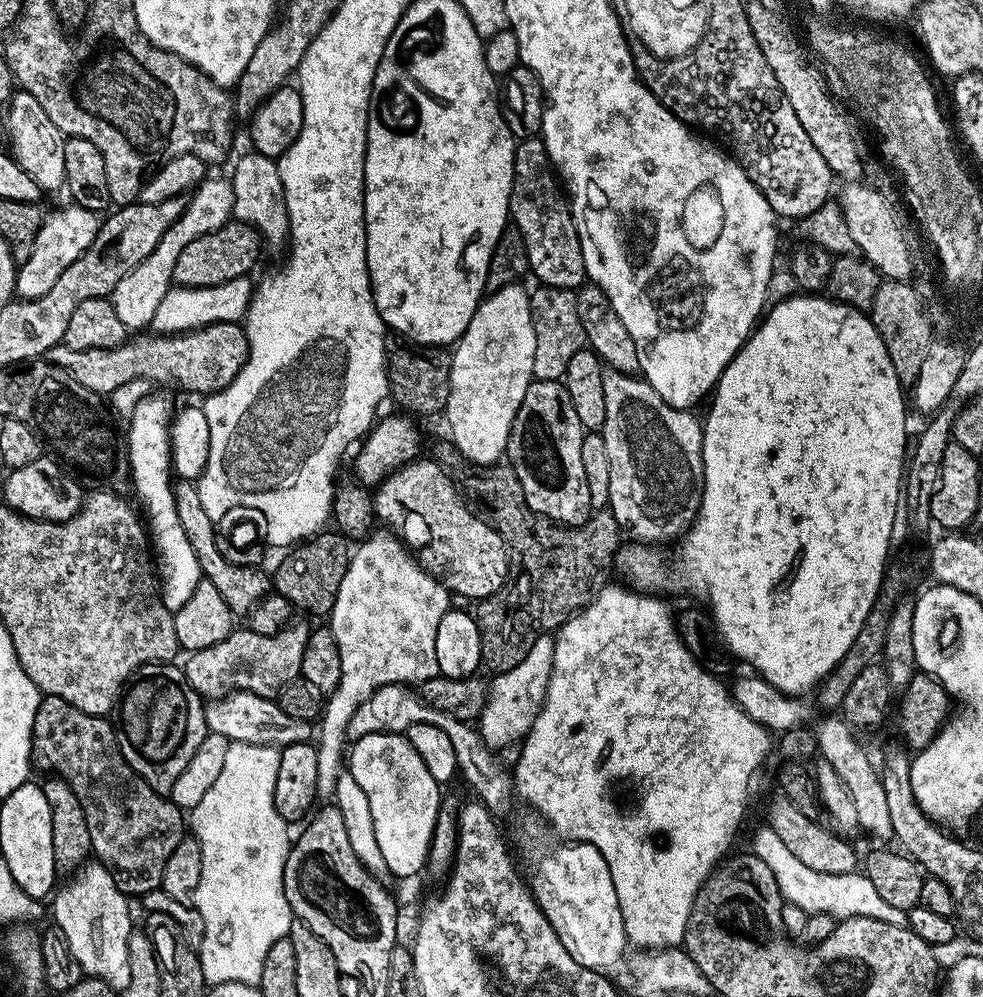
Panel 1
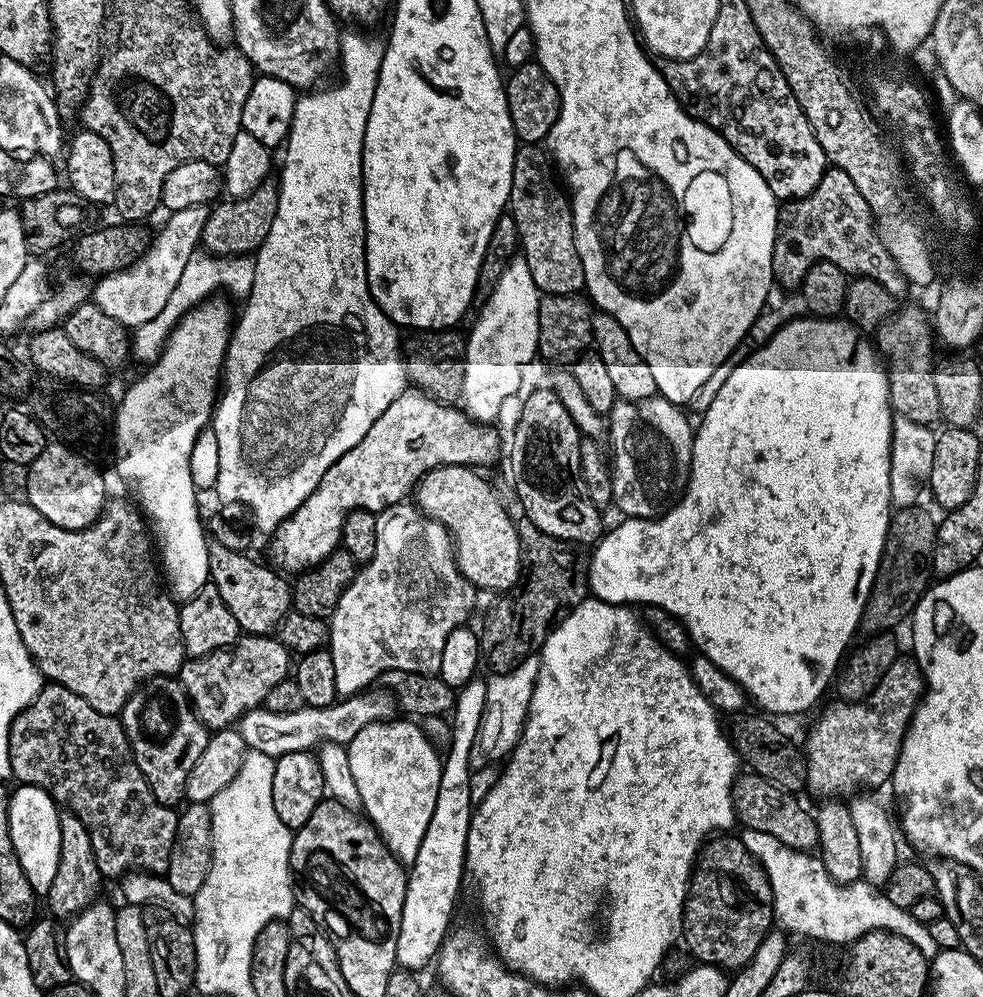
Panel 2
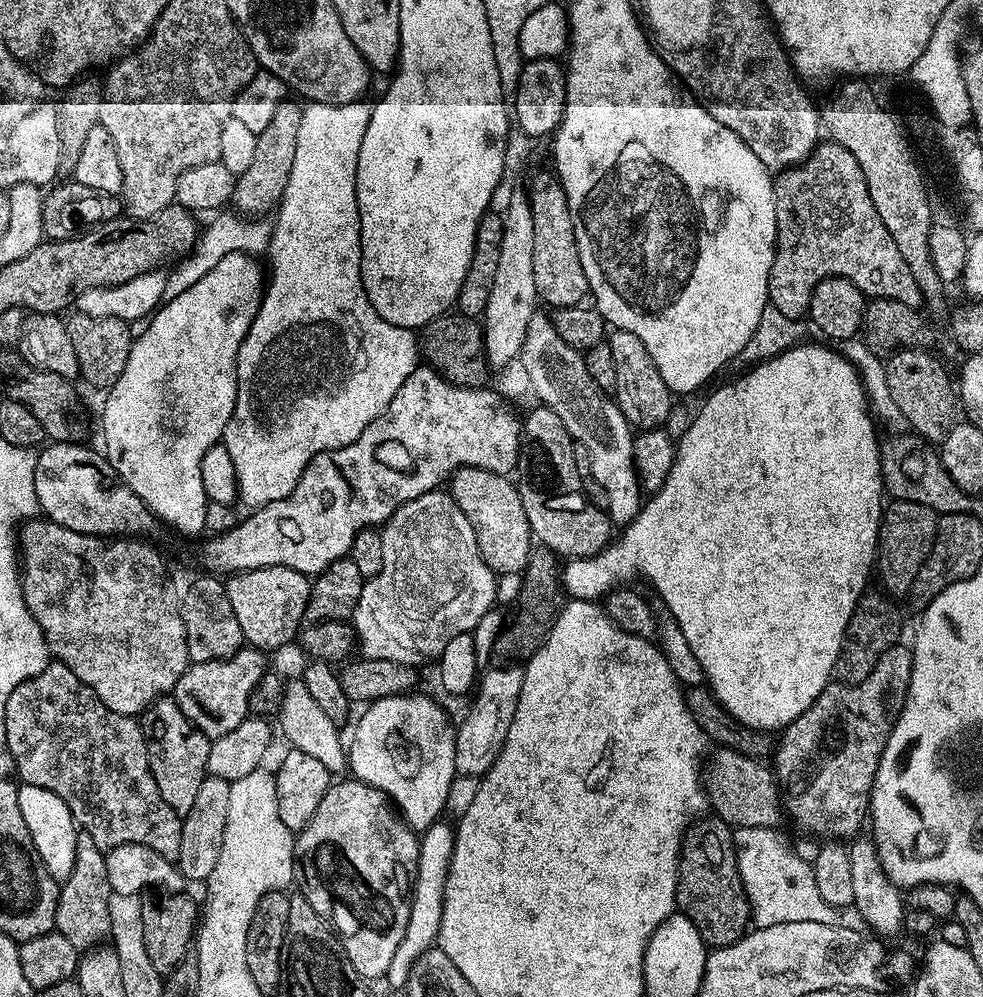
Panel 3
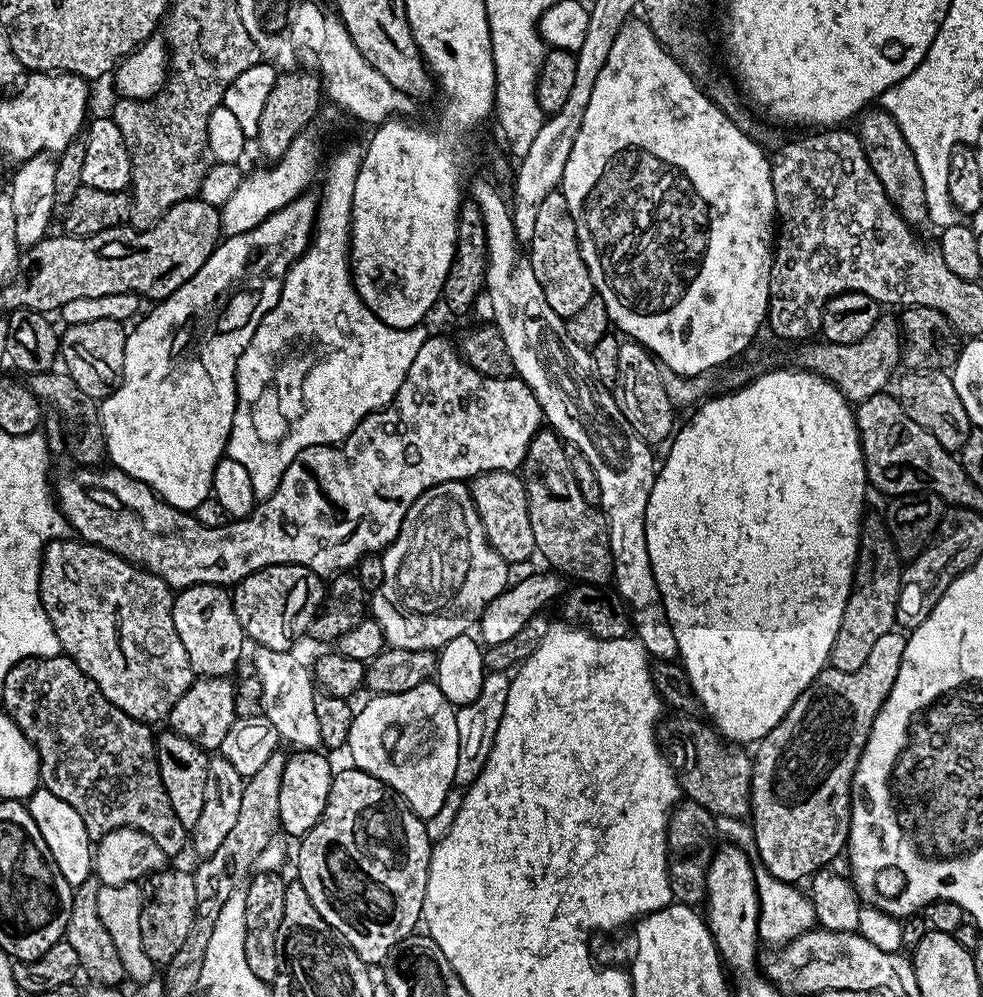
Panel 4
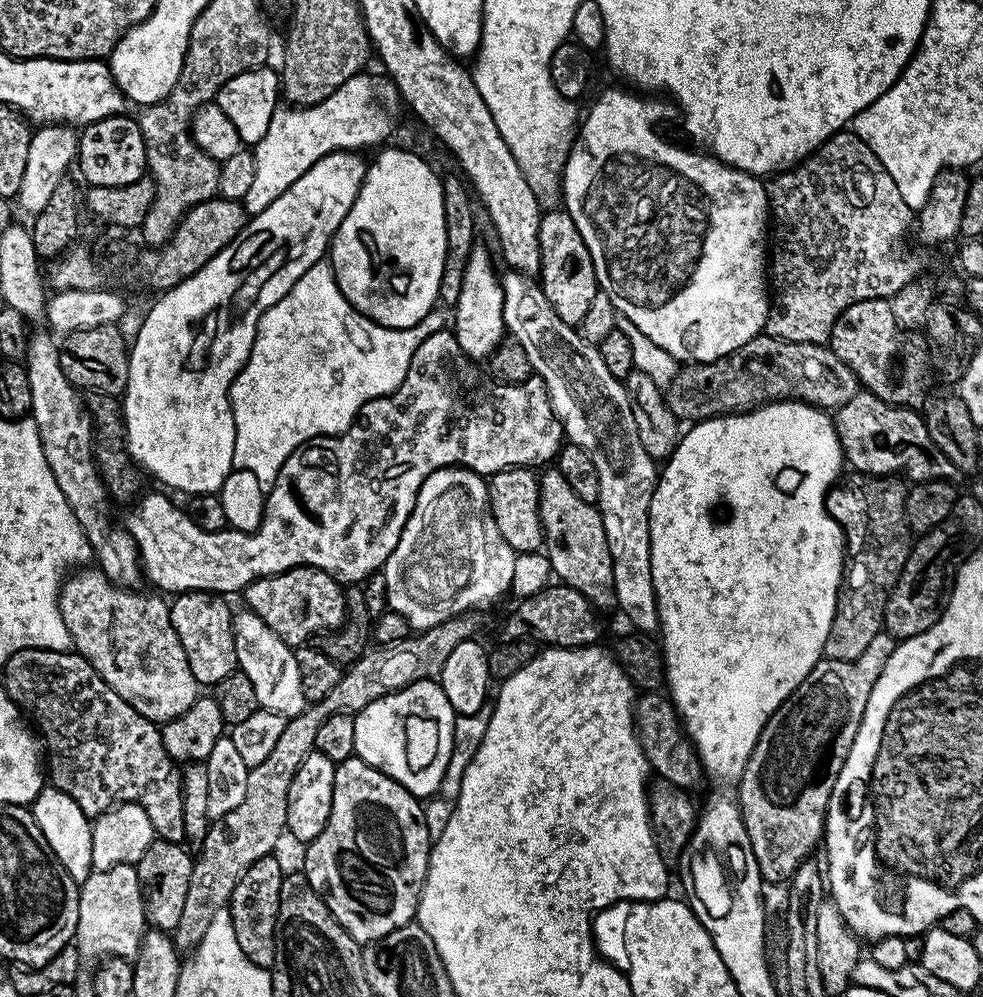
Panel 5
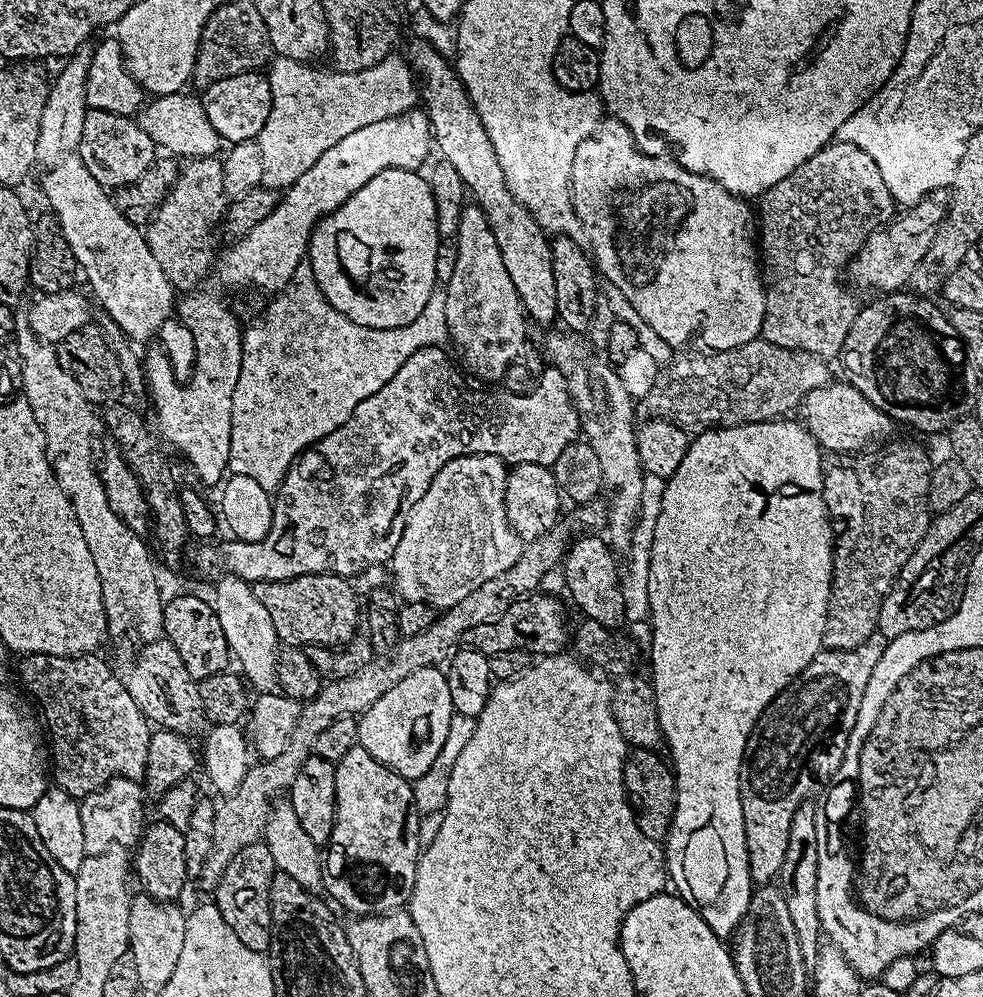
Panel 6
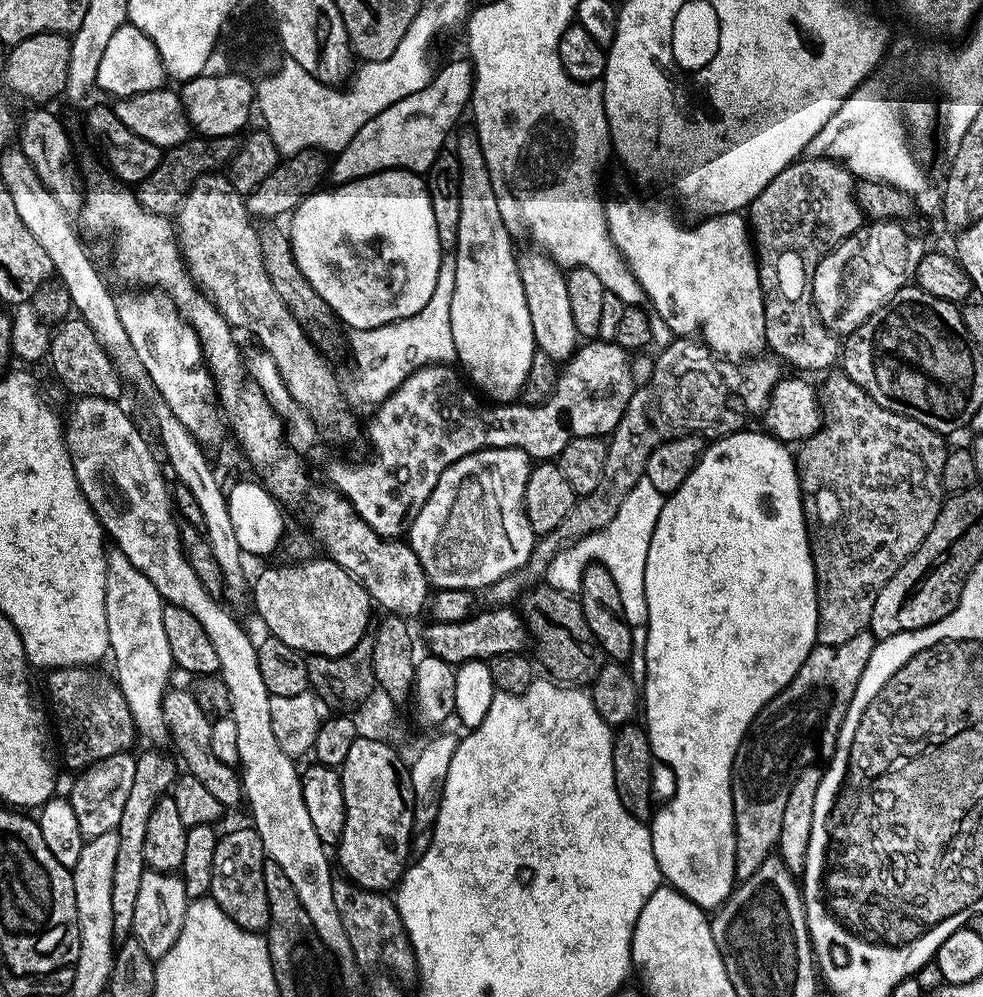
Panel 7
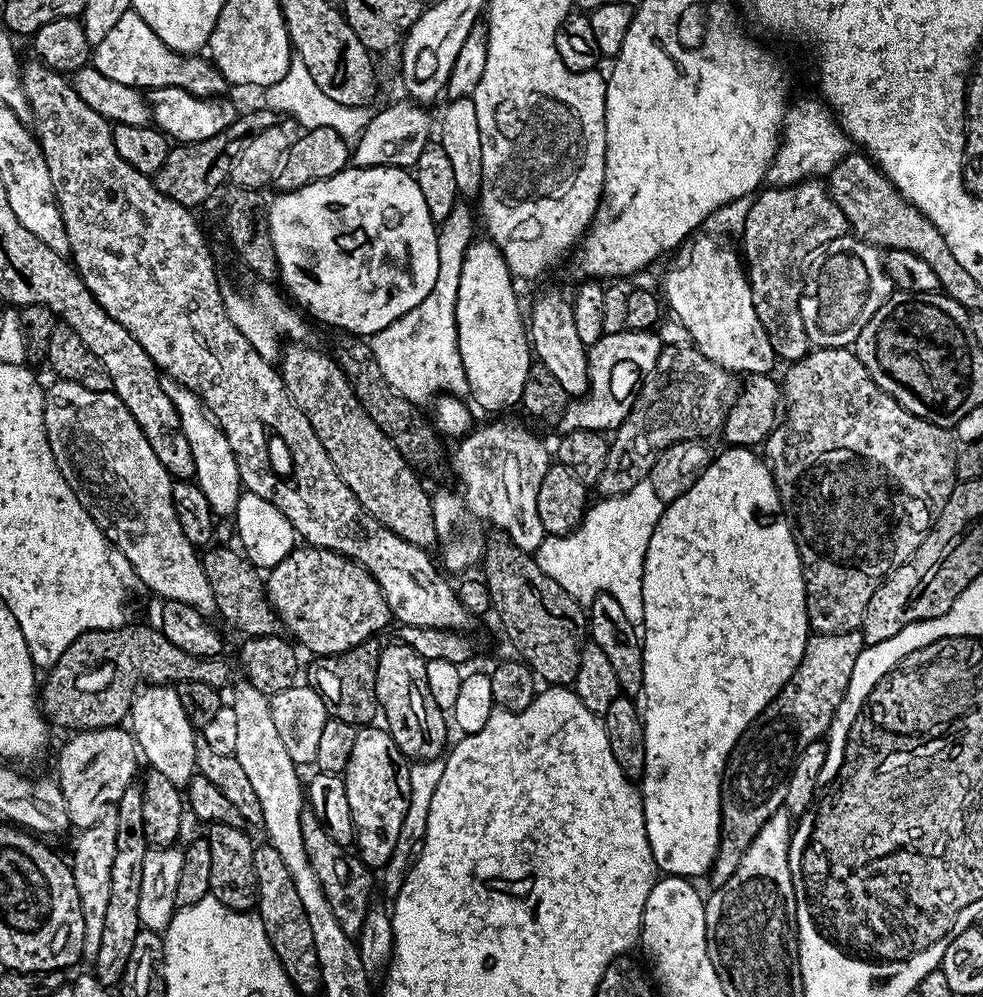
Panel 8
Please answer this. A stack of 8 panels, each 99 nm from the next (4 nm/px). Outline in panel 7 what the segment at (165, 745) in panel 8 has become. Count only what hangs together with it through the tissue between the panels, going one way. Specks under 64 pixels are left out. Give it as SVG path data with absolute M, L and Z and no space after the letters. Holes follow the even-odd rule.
M118 550L109 551L106 555L106 626L108 627L108 642L110 645L110 660L116 663L116 684L126 705L133 715L133 724L141 737L153 740L153 745L160 744L169 739L168 726L164 717L164 695L168 692L170 681L168 675L174 672L172 655L170 654L170 641L166 638L166 625L162 622L162 614L166 601L160 597L158 590L154 590L154 582L126 558Z

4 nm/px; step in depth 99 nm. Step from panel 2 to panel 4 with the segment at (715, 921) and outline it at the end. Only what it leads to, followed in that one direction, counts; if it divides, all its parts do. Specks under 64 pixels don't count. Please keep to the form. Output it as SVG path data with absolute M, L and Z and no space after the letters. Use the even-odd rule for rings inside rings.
M684 798L668 816L668 881L673 901L677 904L700 906L705 903L706 874L718 844L717 817L706 806Z

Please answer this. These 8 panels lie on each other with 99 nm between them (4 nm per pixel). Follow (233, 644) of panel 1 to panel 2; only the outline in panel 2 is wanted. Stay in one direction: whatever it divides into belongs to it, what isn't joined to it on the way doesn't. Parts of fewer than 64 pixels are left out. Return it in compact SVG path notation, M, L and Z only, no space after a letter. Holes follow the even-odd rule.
M244 634L237 639L236 643L227 648L219 648L208 656L194 656L185 659L178 673L178 679L188 692L188 699L192 702L192 708L200 716L200 721L209 730L219 730L235 725L244 713L252 708L263 705L266 694L278 686L278 682L289 679L290 676L290 653L288 647L281 640L271 635L254 636Z

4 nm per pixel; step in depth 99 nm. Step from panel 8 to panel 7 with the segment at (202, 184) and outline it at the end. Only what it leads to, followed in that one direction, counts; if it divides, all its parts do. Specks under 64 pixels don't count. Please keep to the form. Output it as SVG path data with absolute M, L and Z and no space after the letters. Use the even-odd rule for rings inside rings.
M210 136L190 138L185 144L179 144L177 148L167 149L161 155L158 166L154 166L154 174L150 174L150 178L146 178L141 184L135 185L134 191L138 202L154 214L171 217L196 180L229 167L230 157L237 147L236 136Z

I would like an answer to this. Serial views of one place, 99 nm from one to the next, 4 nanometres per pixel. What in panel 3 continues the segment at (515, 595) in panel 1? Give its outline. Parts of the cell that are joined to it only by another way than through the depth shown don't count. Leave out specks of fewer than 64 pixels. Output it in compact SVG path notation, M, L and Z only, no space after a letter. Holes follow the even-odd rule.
M533 547L522 579L524 585L520 588L521 596L516 604L516 613L501 628L490 650L490 664L493 668L515 668L527 664L529 658L546 642L552 623L566 603L566 593L562 587L562 564L556 553L549 548Z

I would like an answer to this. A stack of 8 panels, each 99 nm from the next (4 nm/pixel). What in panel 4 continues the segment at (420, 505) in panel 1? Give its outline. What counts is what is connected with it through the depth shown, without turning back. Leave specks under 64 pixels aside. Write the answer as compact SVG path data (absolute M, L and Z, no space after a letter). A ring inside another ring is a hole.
M515 471L483 472L471 481L470 487L488 545L496 551L501 561L520 564L534 556L536 543L534 530L530 526L530 510L523 479Z

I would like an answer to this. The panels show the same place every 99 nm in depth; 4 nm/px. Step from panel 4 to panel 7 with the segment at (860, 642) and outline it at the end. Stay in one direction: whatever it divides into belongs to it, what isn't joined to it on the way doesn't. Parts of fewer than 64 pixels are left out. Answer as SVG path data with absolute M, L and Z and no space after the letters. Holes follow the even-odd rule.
M831 376L818 388L822 409L820 428L799 445L800 452L798 448L795 458L816 575L816 643L838 646L868 628L882 586L894 578L896 571L922 546L926 534L930 534L930 526L934 526L946 499L942 466L949 449L944 448L945 437L930 430L930 426L878 406L849 376Z

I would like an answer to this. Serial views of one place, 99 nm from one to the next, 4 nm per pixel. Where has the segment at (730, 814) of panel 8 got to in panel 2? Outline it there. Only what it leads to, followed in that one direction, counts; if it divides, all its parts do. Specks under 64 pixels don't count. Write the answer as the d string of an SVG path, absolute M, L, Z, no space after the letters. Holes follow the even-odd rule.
M897 655L896 661L882 674L882 682L868 695L866 702L835 702L812 724L808 732L808 741L802 744L806 757L806 788L820 798L852 798L861 790L868 790L871 784L887 785L892 771L900 757L900 747L916 707L924 699L926 681L918 666L915 655Z

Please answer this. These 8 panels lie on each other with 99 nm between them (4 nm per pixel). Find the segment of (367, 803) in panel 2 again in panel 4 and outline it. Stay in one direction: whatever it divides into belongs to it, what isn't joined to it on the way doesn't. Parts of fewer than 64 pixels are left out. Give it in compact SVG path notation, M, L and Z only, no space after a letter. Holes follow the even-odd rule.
M435 682L419 684L414 690L398 694L376 694L364 709L352 718L346 752L352 755L351 763L366 774L374 774L387 784L421 820L426 821L438 814L443 803L453 791L456 779L454 769L458 767L458 722L456 708L446 700L446 695Z

